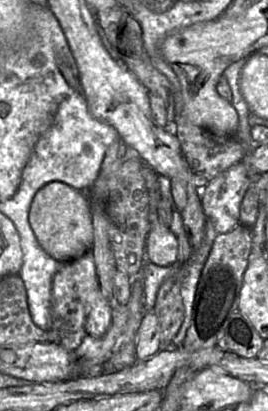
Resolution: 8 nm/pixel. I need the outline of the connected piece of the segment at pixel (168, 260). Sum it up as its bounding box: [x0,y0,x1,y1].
[146,221,179,266]

